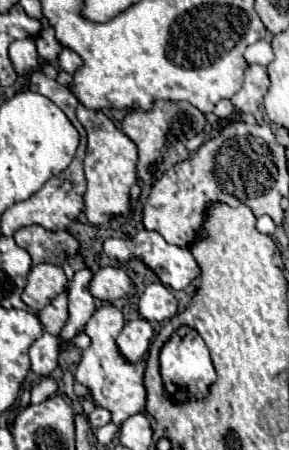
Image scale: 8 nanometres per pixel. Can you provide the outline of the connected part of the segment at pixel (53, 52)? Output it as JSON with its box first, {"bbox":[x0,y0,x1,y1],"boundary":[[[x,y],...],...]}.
{"bbox":[35,27,63,61],"boundary":[[[51,27],[41,29],[41,33],[35,37],[37,43],[37,53],[39,57],[43,57],[45,61],[55,61],[63,46],[56,40],[55,31]]]}

